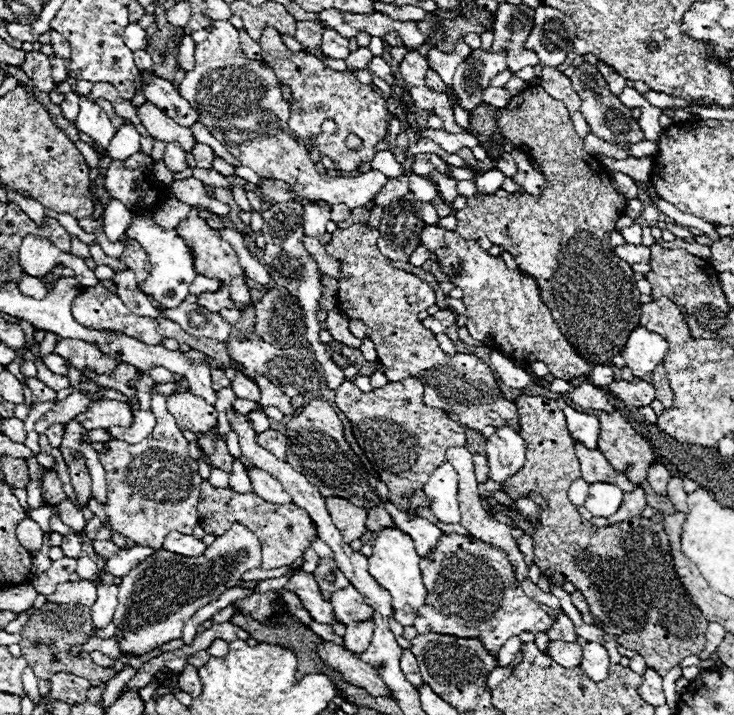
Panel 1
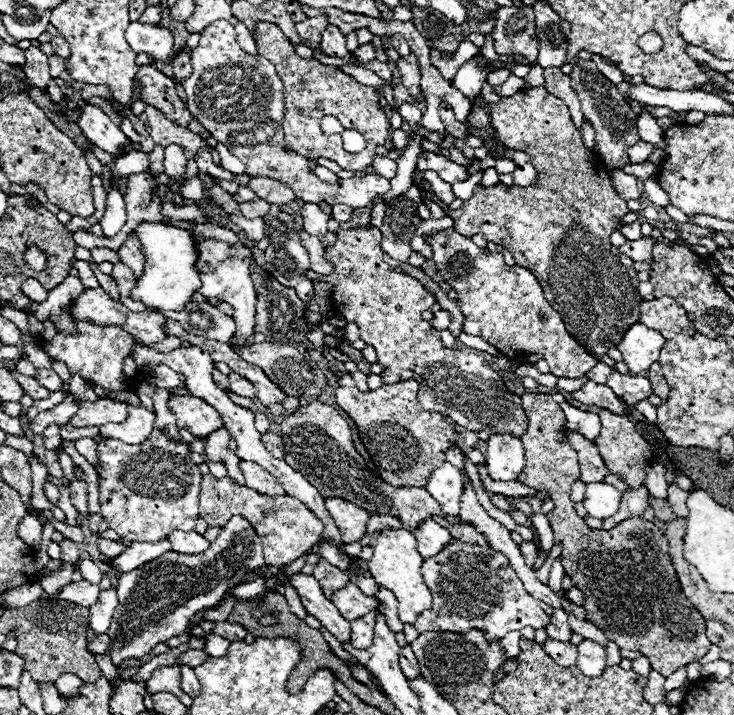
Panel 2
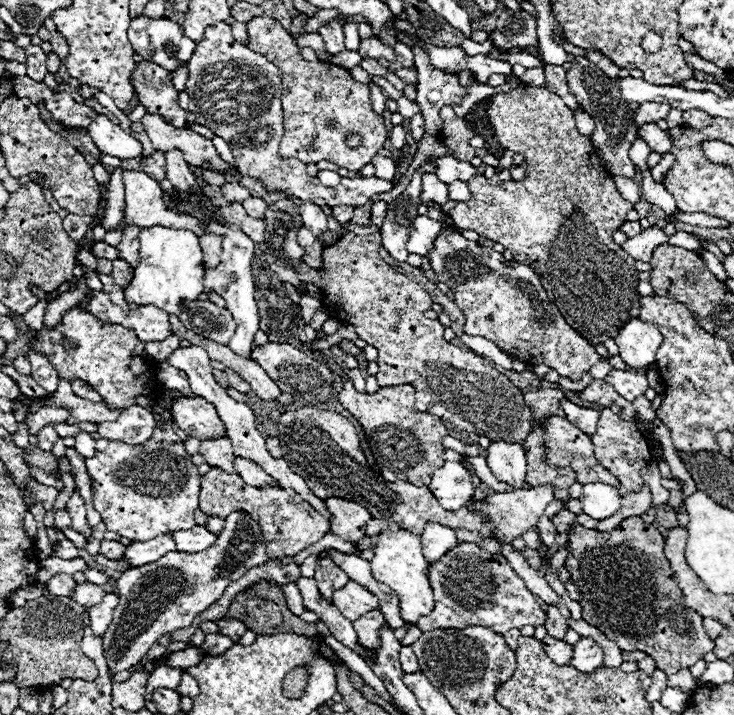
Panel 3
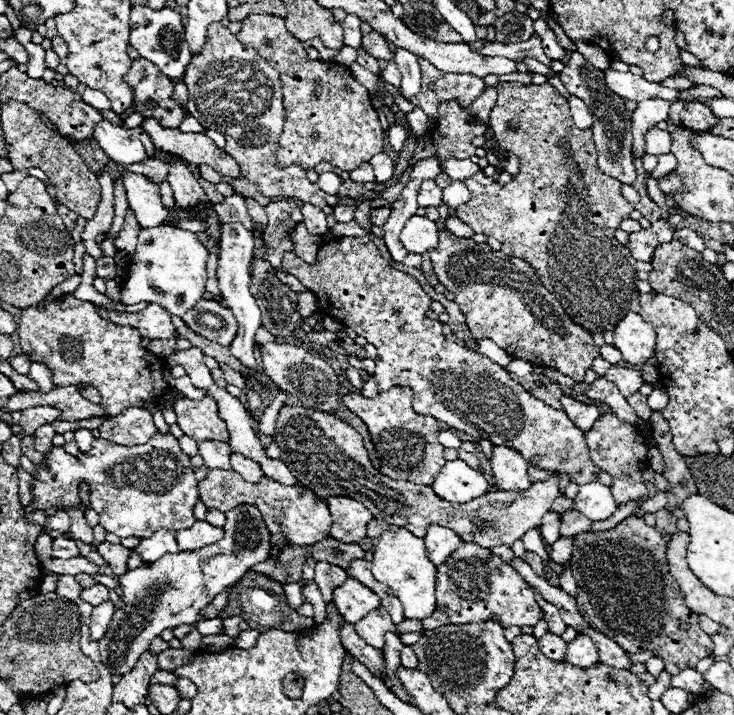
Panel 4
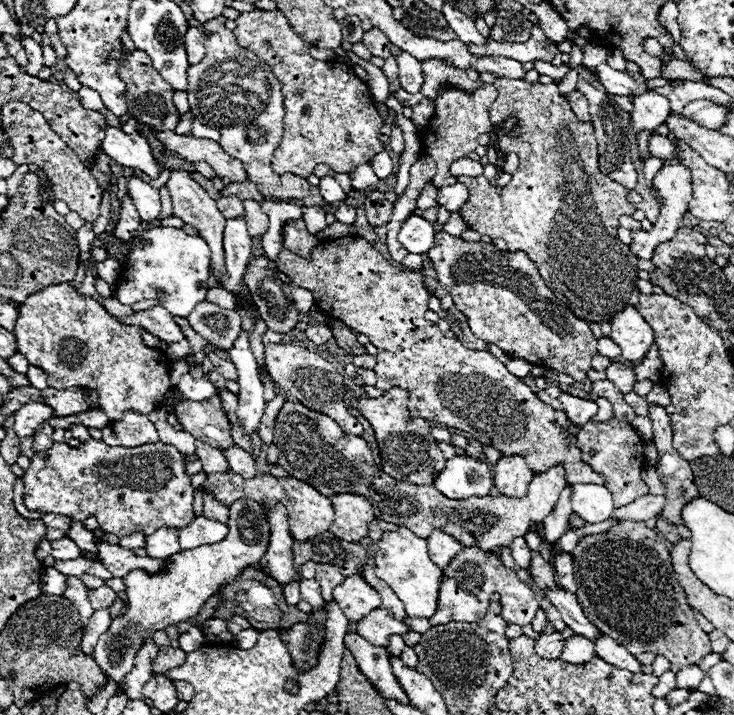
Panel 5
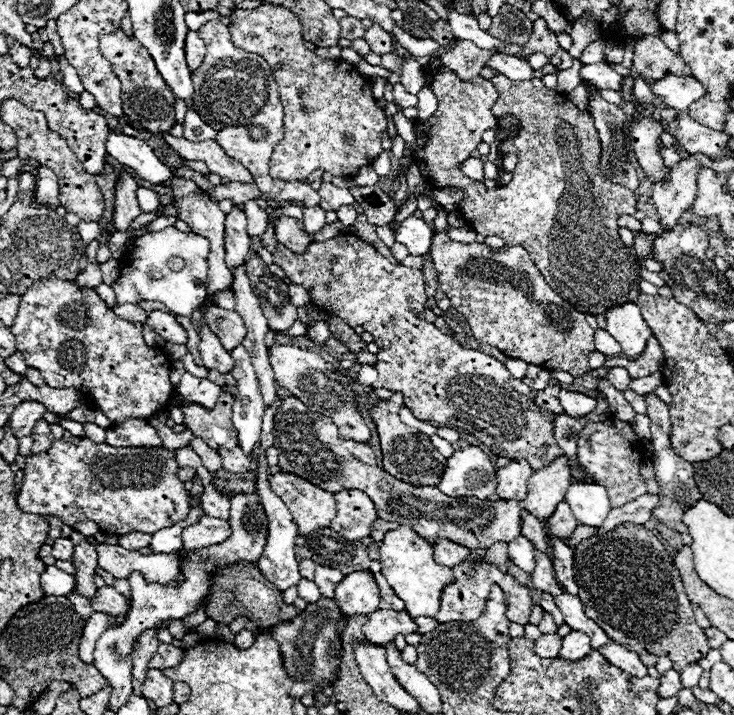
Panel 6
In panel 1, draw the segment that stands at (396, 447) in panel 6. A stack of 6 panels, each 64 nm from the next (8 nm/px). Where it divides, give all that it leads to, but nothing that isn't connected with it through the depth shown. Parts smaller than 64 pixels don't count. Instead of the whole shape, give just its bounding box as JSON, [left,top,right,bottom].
[336,378,464,510]

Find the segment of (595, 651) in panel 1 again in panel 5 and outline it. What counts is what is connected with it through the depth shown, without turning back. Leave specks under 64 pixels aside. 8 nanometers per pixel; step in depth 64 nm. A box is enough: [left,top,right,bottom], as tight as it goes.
[560,634,594,664]

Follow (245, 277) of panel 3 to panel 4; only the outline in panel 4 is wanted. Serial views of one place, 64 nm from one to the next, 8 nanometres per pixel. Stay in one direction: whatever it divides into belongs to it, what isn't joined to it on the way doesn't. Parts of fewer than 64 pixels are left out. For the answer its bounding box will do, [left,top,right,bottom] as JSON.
[218,222,262,370]

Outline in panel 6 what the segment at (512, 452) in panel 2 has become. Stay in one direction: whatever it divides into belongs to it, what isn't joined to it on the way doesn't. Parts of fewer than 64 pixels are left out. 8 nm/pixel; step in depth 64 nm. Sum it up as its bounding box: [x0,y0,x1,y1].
[496,458,532,500]

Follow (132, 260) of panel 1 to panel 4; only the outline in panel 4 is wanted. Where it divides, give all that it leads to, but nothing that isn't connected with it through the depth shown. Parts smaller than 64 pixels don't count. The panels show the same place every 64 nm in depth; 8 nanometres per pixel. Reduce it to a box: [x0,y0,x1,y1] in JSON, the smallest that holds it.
[114,208,142,256]

